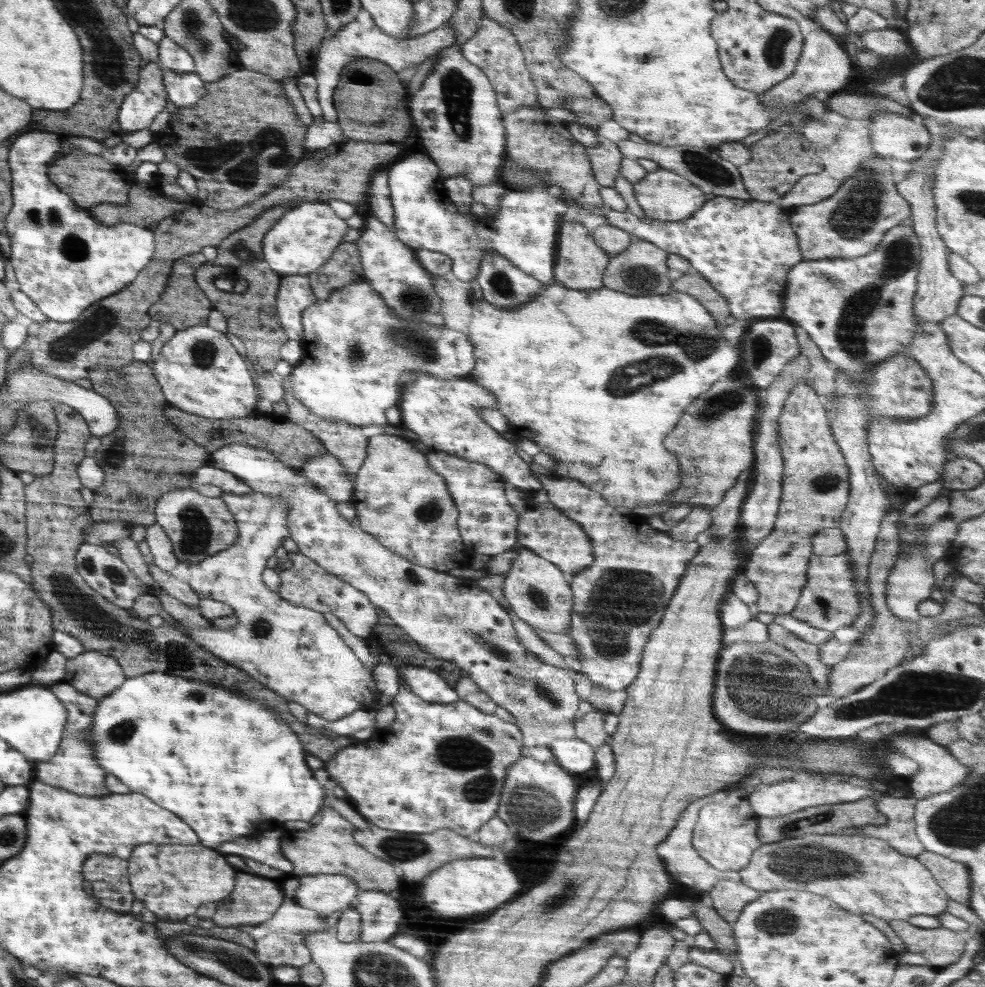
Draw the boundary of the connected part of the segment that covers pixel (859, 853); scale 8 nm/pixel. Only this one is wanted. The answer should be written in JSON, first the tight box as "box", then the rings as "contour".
{"box":[735,832,950,922],"contour":[[[841,832],[806,834],[762,844],[735,877],[754,891],[809,891],[832,899],[843,910],[857,916],[876,916],[888,922],[909,921],[916,915],[938,917],[946,911],[950,900],[916,857],[900,854],[886,840]]]}

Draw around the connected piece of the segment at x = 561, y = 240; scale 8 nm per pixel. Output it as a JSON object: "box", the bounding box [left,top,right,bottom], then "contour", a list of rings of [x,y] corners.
{"box":[554,215,610,291],"contour":[[[570,215],[560,222],[558,230],[554,280],[562,286],[580,290],[592,291],[603,287],[603,274],[608,266],[610,256],[604,252],[604,248],[598,248],[592,236],[592,230],[582,222],[570,220]]]}

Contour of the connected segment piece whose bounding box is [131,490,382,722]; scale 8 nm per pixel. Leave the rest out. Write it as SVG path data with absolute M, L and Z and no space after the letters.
M252 490L246 495L223 492L220 497L236 519L238 539L232 547L189 565L188 584L199 596L204 595L204 597L210 597L232 606L240 624L232 629L216 630L215 628L214 631L208 628L184 627L165 611L159 598L154 594L142 594L134 600L131 610L136 617L147 621L151 616L159 615L167 625L184 630L184 634L188 634L190 640L200 644L202 650L208 650L224 662L248 672L249 676L259 684L264 684L266 688L282 694L286 700L302 704L307 711L322 716L324 720L334 722L356 711L376 711L376 704L380 702L379 698L382 694L376 687L372 668L356 657L336 629L328 624L323 613L297 604L288 604L287 600L268 589L261 577L266 570L268 558L273 556L276 549L283 546L286 538L291 537L288 523L286 523L286 512L290 510L288 501L284 501L278 495L272 497L272 495Z

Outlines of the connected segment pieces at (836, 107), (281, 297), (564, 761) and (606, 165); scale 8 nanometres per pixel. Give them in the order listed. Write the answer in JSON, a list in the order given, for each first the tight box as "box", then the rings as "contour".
[{"box":[824,93,916,119],"contour":[[[835,93],[824,99],[827,110],[843,114],[847,119],[868,119],[874,111],[896,112],[908,118],[916,117],[916,113],[908,105],[900,104],[888,97],[876,97],[874,94],[858,95],[854,93]]]},{"box":[276,275,317,340],"contour":[[[285,275],[279,280],[276,308],[281,327],[288,340],[302,338],[302,311],[313,305],[317,299],[308,282],[307,275]]]},{"box":[550,738,595,774],"contour":[[[572,738],[572,740],[556,740],[550,745],[554,754],[554,762],[568,772],[582,774],[586,770],[595,770],[595,748],[584,740]]]},{"box":[586,138,624,187],"contour":[[[604,138],[596,147],[586,147],[586,154],[588,154],[596,182],[601,187],[614,186],[615,178],[620,174],[621,162],[624,157],[617,142]]]}]

